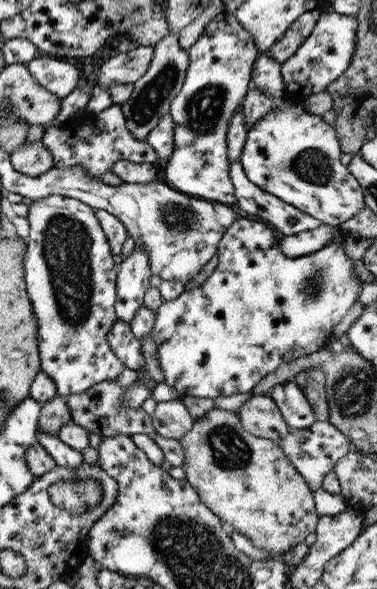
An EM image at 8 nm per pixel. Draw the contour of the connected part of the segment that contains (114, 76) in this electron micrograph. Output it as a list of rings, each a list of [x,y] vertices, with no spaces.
[[[142,46],[112,55],[112,58],[108,58],[97,70],[97,86],[107,91],[107,86],[113,84],[133,85],[146,73],[152,52],[152,47]]]

